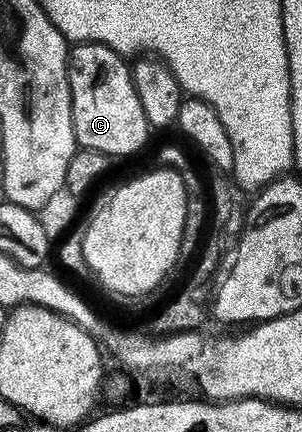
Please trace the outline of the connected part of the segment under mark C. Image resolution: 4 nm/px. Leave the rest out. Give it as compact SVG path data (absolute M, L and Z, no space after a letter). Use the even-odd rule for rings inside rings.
M81 42L70 47L67 55L67 75L71 85L71 115L75 129L75 141L84 150L96 150L108 156L123 158L135 154L147 142L149 127L145 112L141 112L141 100L137 100L137 88L133 88L131 66L124 55L113 48L96 42Z

